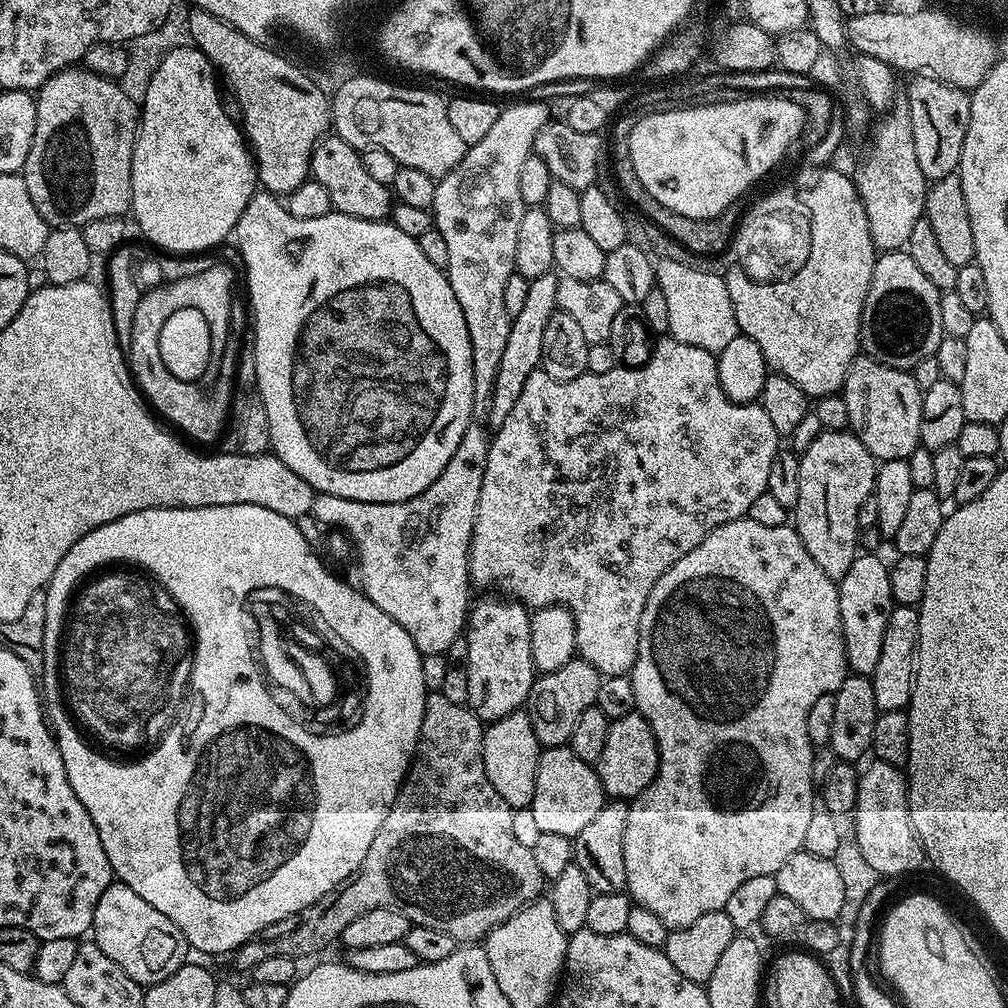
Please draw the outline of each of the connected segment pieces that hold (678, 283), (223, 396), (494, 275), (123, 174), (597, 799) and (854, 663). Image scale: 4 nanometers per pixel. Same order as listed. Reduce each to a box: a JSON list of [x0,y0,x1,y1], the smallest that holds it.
[[655,260,741,354],[126,279,236,444],[431,100,550,418],[22,66,138,228],[530,746,606,838],[837,553,894,677]]

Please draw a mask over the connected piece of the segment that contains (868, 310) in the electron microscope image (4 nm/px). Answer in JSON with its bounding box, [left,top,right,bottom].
[860,250,945,371]

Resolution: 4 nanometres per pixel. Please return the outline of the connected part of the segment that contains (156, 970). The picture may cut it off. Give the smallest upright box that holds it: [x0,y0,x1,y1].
[90,882,190,986]

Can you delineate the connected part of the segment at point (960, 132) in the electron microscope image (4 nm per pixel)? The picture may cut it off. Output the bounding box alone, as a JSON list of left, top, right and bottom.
[906,74,972,182]

